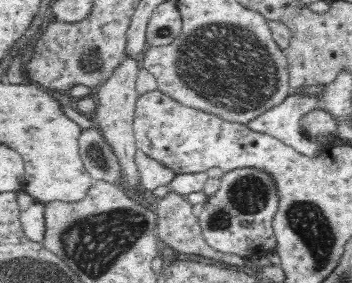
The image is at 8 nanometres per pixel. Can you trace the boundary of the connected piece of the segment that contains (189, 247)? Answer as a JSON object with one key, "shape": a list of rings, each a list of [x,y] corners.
{"shape":[[[167,192],[162,198],[152,201],[157,216],[157,235],[160,245],[167,245],[175,253],[181,255],[193,255],[193,257],[209,257],[215,261],[226,262],[235,266],[243,266],[245,259],[232,254],[224,254],[215,251],[204,238],[199,218],[193,213],[193,205],[187,200],[185,194],[179,192]]]}

